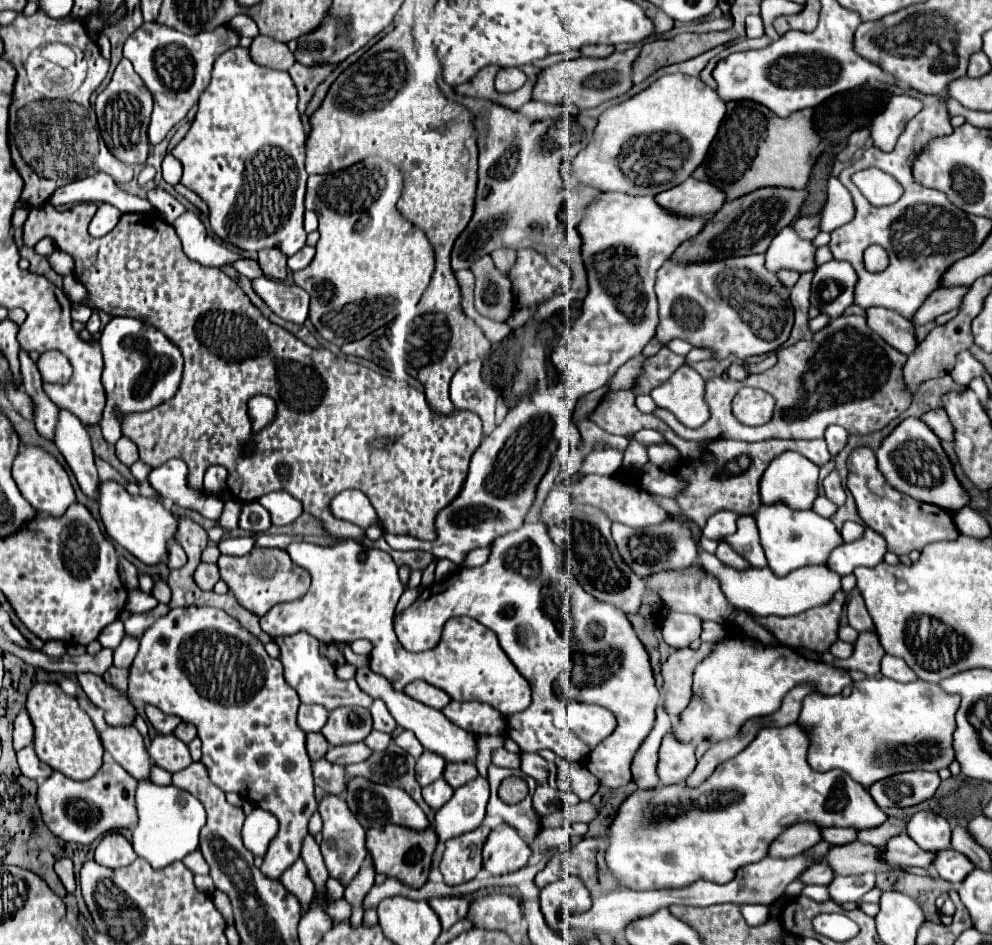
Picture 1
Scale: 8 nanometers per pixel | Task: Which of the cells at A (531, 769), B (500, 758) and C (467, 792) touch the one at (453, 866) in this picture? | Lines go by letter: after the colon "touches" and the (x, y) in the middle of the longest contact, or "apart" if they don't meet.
A: apart
B: apart
C: touches (463, 833)

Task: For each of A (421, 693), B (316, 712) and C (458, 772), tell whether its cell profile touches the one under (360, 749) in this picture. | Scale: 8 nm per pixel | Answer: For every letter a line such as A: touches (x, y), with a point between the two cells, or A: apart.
A: apart
B: apart
C: apart

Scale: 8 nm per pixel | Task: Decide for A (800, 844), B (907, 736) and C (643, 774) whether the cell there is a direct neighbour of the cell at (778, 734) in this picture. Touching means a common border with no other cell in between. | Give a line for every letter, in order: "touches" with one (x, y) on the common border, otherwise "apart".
A: touches (786, 828)
B: touches (826, 770)
C: touches (648, 788)

